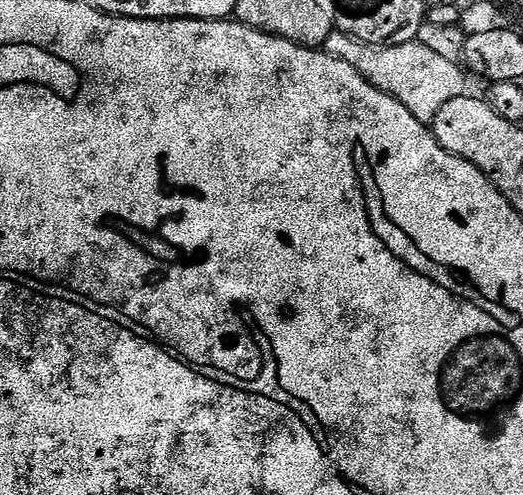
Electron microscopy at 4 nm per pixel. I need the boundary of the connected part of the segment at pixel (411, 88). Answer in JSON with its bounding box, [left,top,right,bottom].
[324,29,468,125]

